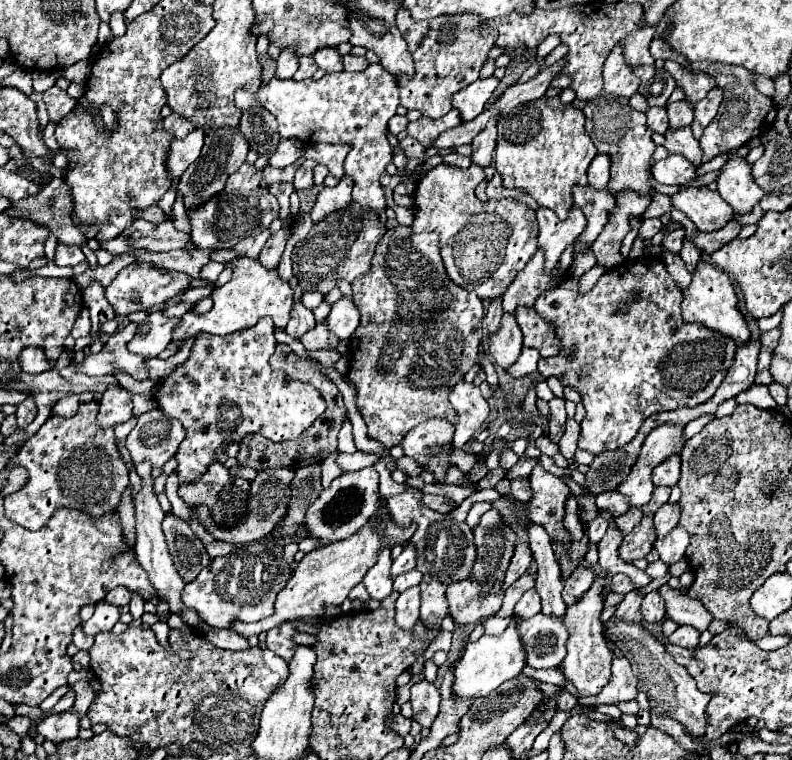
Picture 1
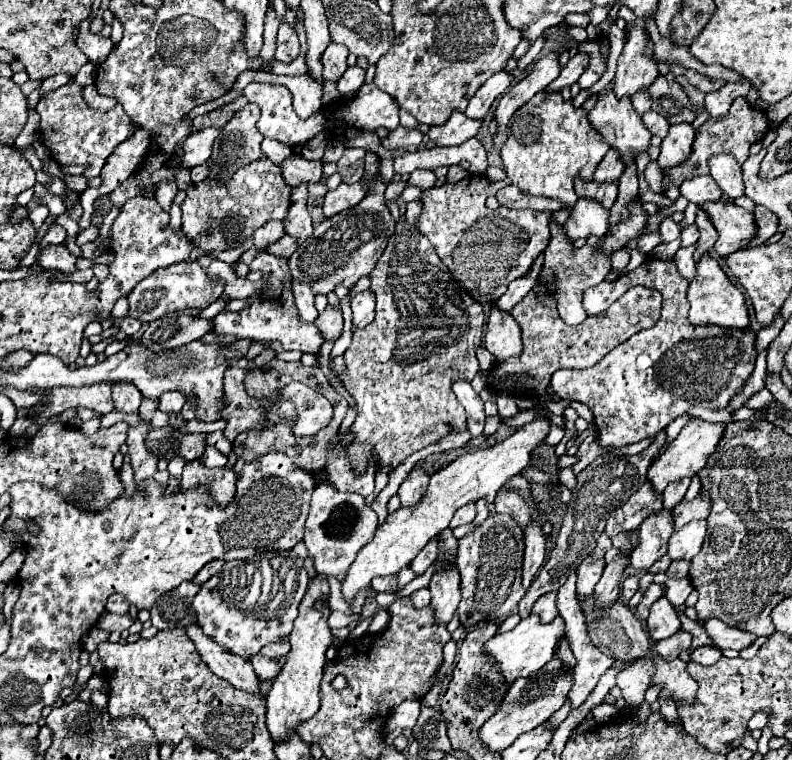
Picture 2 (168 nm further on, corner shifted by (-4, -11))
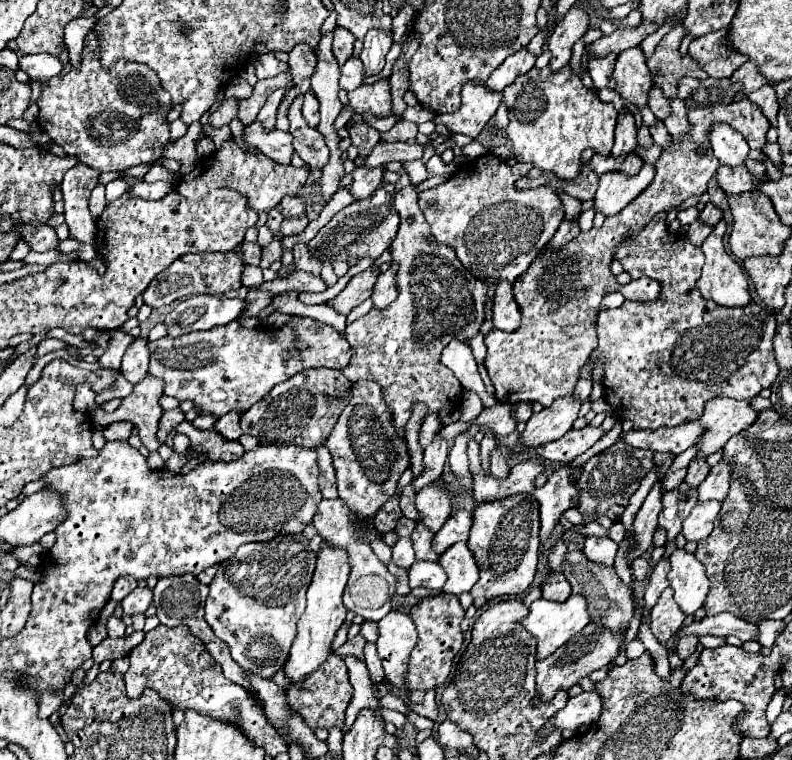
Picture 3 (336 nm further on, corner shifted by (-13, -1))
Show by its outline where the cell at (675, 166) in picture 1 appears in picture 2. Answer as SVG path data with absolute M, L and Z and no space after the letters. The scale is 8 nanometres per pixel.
M710 175L688 179L678 189L682 197L686 197L690 203L696 205L702 205L706 201L718 201L722 197L722 191L718 189L718 185L712 181Z

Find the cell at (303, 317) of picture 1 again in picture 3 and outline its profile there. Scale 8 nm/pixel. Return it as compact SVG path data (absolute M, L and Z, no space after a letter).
M297 243L293 247L293 255L295 255L295 267L297 269L303 269L303 271L309 271L309 273L315 273L315 275L321 273L321 263L319 263L317 257L311 255L307 243Z

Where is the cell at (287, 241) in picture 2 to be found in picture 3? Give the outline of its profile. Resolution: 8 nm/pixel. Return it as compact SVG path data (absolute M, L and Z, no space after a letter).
M303 215L303 217L295 217L295 219L283 219L281 223L281 233L283 235L299 235L305 227L307 227L309 219Z

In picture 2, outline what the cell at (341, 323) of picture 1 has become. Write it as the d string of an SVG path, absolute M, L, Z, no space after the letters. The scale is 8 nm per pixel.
M370 291L358 293L352 299L352 325L364 329L374 319L374 295Z

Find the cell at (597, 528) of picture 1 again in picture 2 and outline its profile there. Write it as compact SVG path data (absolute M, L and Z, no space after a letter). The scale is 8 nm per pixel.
M644 483L624 505L620 505L608 519L604 533L614 537L622 531L638 529L638 525L650 515L662 509L662 495L656 495L650 483Z

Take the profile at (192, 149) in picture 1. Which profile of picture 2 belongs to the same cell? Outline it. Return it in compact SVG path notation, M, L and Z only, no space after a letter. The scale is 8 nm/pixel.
M208 127L208 129L202 129L202 131L196 131L196 133L190 133L186 143L184 143L184 155L182 155L182 163L192 169L192 167L198 167L202 165L210 153L212 153L212 143L214 139L220 135L220 129L216 127Z

